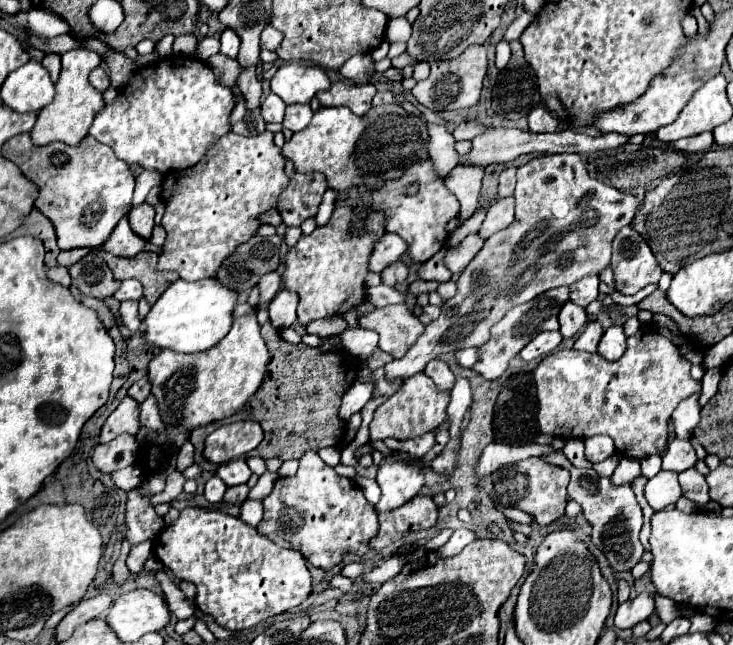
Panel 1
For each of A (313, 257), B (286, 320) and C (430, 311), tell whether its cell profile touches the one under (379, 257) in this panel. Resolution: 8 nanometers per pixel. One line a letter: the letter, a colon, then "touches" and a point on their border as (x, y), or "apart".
A: touches (372, 250)
B: apart
C: apart

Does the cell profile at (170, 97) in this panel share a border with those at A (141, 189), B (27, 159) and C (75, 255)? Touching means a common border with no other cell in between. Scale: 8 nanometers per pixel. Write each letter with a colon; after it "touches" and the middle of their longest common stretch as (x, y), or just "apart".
A: touches (154, 171)
B: touches (110, 147)
C: apart

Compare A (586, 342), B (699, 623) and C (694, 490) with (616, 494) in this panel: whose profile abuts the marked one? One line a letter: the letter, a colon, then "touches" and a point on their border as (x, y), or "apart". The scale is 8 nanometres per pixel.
A: apart
B: apart
C: apart

